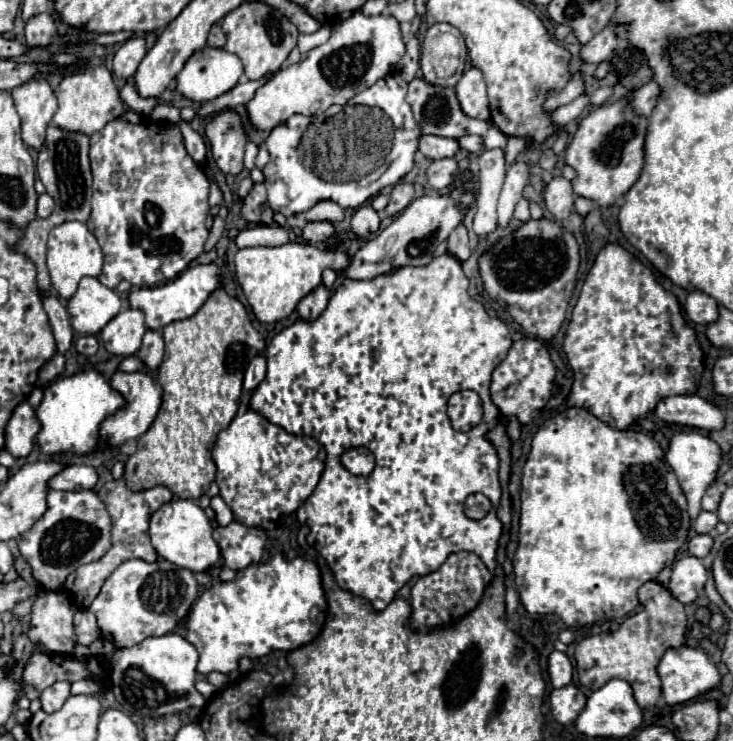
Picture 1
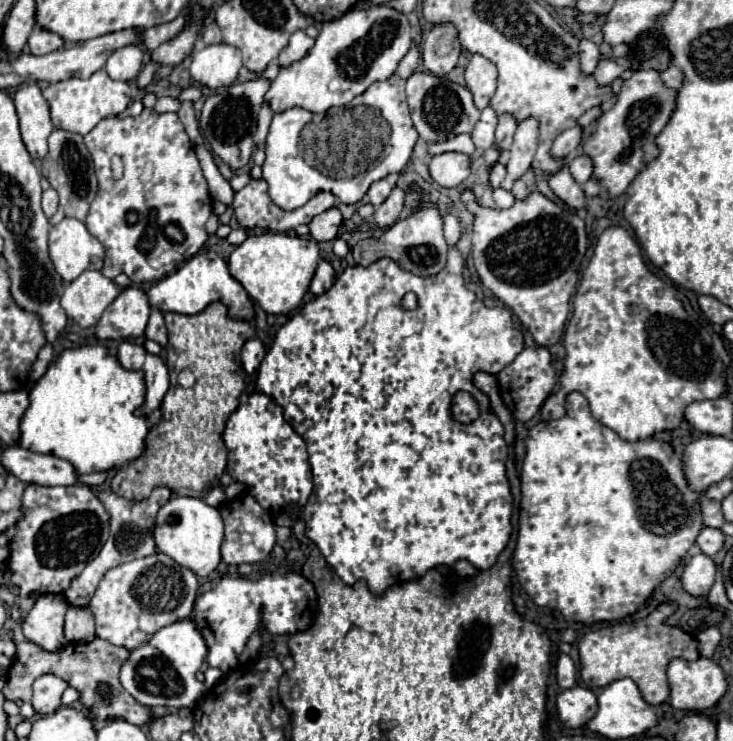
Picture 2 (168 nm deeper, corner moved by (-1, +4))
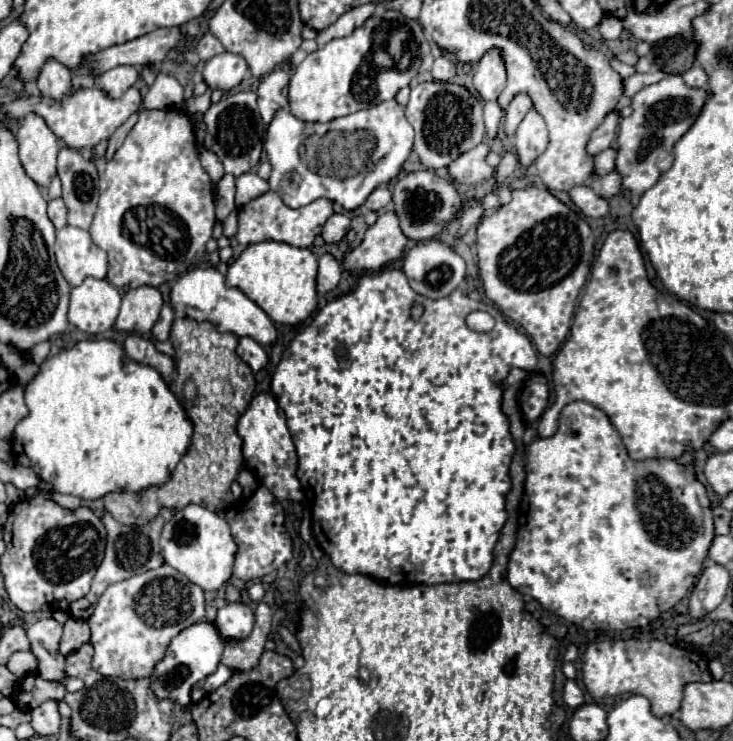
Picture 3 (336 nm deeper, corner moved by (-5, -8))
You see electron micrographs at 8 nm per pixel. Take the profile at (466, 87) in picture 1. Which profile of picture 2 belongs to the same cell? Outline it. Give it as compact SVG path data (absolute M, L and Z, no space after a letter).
M473 54L467 68L465 68L465 82L475 98L477 108L483 110L485 106L489 106L489 100L497 88L495 64L491 64L491 60L487 60L479 54Z

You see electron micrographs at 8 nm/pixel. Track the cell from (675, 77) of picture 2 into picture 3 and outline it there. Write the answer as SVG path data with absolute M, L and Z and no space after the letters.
M693 66L691 70L687 70L687 72L683 74L683 82L685 82L687 86L691 86L691 88L703 88L705 82L707 82L707 74L705 74L699 66Z

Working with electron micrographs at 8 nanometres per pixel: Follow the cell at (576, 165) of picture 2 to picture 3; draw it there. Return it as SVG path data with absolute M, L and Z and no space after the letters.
M613 148L603 150L601 154L595 156L593 162L595 162L595 166L593 166L595 174L597 174L597 176L607 176L607 174L615 168L615 150L613 150Z

